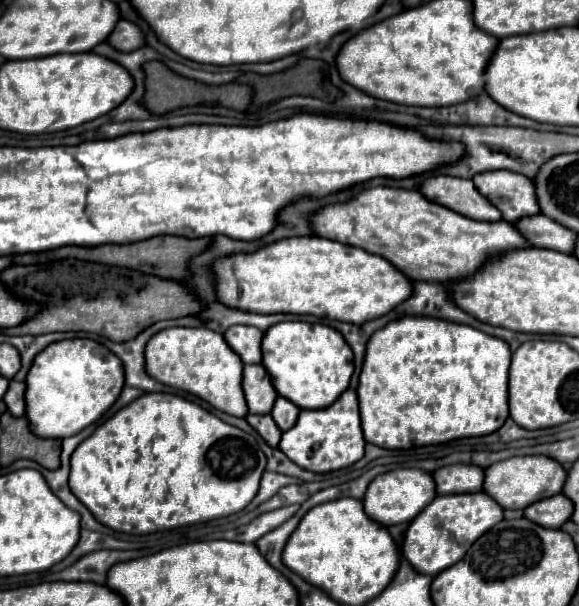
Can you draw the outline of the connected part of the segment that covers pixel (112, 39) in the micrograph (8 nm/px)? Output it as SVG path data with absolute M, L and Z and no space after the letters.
M118 20L118 24L114 26L114 30L110 32L106 42L120 52L132 52L132 50L138 50L140 46L144 46L140 28L128 20Z

